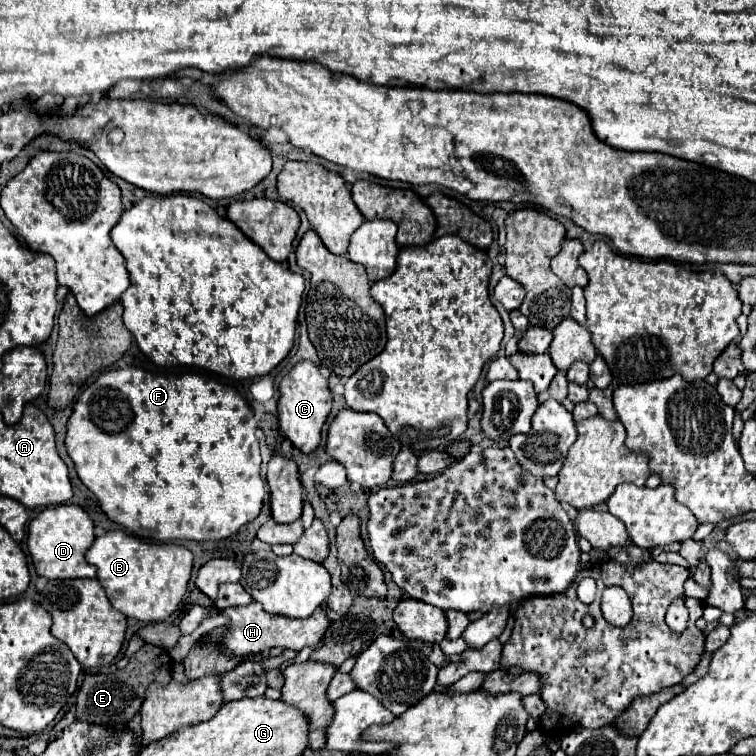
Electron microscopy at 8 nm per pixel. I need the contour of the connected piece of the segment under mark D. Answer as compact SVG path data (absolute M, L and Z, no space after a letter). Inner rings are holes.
M61 504L45 508L37 518L31 520L27 532L27 548L33 566L39 576L47 580L69 580L69 578L95 578L95 566L85 560L87 548L93 544L93 522L89 514L75 504Z

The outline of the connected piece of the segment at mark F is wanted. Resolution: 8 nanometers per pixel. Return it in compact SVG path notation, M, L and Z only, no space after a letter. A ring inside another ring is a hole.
M115 368L101 374L75 402L73 414L67 422L67 438L65 446L75 462L75 470L81 482L95 494L101 504L101 510L107 514L109 520L123 526L137 538L153 540L153 542L169 542L169 540L225 540L239 530L239 526L255 520L261 512L263 496L265 496L265 482L261 478L261 454L259 442L255 438L255 418L249 404L239 396L239 392L231 386L223 386L213 378L205 378L199 374L181 374L181 376L163 376L151 374L141 368Z

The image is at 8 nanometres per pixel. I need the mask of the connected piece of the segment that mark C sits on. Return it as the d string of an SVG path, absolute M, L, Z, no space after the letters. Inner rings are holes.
M307 360L299 362L281 380L279 392L281 392L281 396L279 396L279 428L281 428L281 432L303 454L315 452L321 442L321 430L323 430L323 424L331 412L331 402L333 402L327 380L321 376L319 366L313 362L307 362Z

